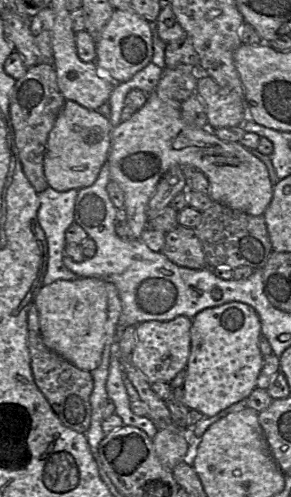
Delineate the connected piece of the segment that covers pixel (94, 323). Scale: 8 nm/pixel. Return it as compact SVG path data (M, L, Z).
M80 277L77 280L57 280L42 285L33 305L39 313L40 334L48 349L60 355L77 368L93 371L101 364L106 343L107 291L104 280Z

